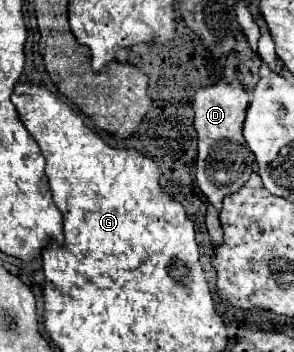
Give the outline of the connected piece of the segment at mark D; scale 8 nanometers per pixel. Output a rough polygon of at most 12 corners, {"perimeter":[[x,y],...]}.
{"perimeter":[[241,82],[195,92],[197,186],[221,210],[257,162]]}

